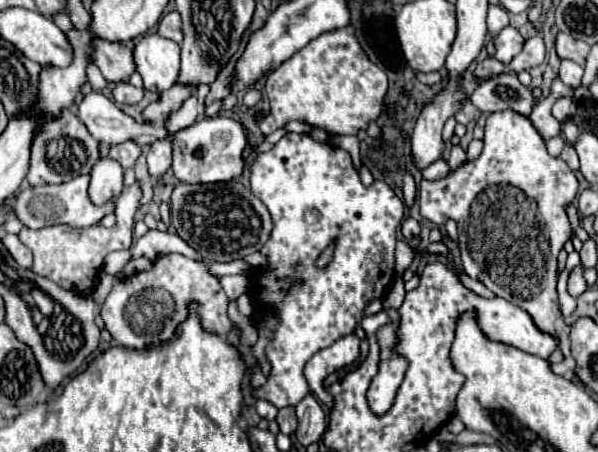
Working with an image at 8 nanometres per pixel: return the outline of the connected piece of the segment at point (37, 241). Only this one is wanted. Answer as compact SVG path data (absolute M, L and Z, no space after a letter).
M132 184L128 192L122 192L122 196L116 200L116 224L112 228L104 226L90 226L84 230L76 230L70 226L48 226L40 230L20 230L20 240L24 246L28 246L34 254L34 266L32 272L50 278L64 290L80 292L80 294L92 294L96 276L102 270L104 256L114 250L128 250L132 244L132 226L134 226L134 212L138 208L140 200L140 186Z

